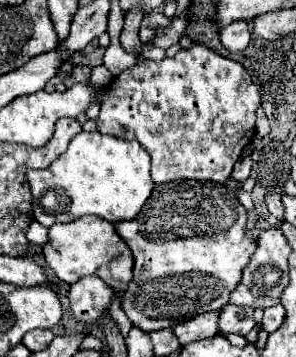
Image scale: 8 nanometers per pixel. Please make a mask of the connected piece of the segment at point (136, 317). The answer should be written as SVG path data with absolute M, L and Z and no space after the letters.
M171 181L155 185L153 195L147 199L137 219L115 223L117 233L127 241L135 257L135 275L123 295L123 311L131 323L149 333L207 311L219 311L229 301L231 291L241 283L241 271L257 249L257 241L245 233L247 219L247 211L239 203L235 191L223 183Z

